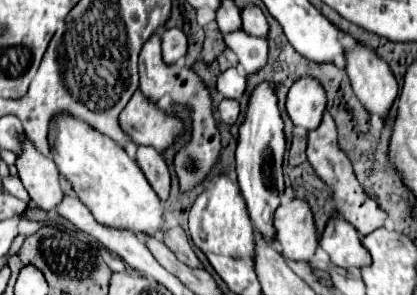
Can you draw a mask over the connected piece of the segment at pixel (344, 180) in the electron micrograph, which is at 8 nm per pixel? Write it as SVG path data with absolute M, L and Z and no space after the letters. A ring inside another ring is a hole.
M326 111L324 117L322 117L322 123L308 131L308 147L306 147L306 155L308 155L308 161L310 165L314 167L314 171L326 181L326 185L330 187L330 191L334 193L334 201L336 201L336 207L338 207L338 213L350 221L360 235L368 235L380 227L384 227L384 221L386 221L386 213L378 207L378 203L374 199L370 199L364 189L360 187L360 183L356 181L354 177L354 171L352 171L352 163L348 161L348 157L340 151L338 147L338 141L336 141L336 127L334 127L334 119L332 115Z

